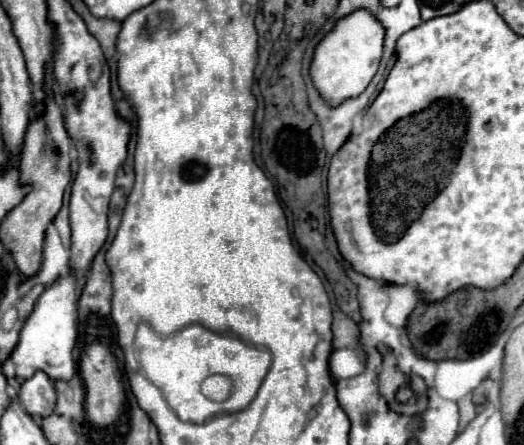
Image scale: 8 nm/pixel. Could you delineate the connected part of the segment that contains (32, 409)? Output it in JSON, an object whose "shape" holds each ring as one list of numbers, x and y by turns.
{"shape":[[35,371,33,377,25,379,19,391,19,401,29,415,47,417,55,409,55,389,53,379,43,371]]}

